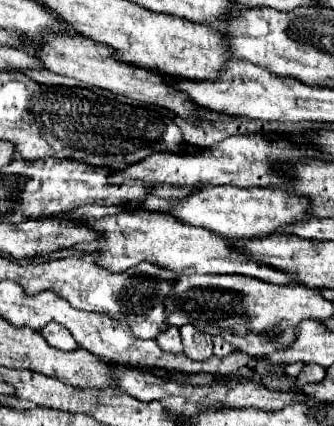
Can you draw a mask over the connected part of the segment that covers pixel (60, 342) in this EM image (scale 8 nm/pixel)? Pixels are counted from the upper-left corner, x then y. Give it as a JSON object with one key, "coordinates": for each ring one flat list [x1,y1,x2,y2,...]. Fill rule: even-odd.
{"coordinates":[[49,323,47,327,41,329,41,335,47,339,47,343,55,349,61,349,61,351,71,351,77,347,73,335,65,329,65,327,59,327,59,323]]}

